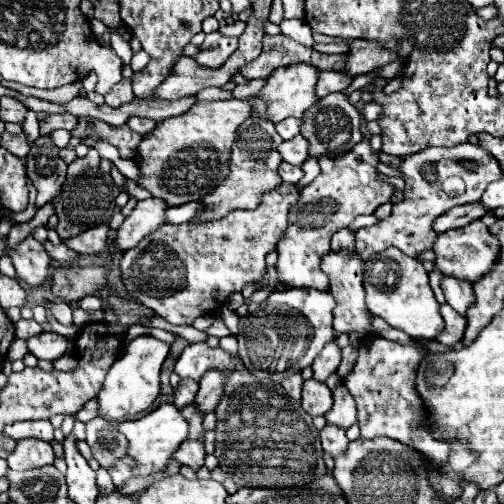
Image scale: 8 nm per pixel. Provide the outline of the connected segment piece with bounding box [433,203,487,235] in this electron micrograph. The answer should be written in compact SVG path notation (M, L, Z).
M469 203L469 205L453 207L445 215L441 215L441 219L437 219L437 223L433 223L433 231L437 231L437 235L443 235L449 229L465 227L467 223L481 219L485 213L487 213L487 209L481 207L481 203Z

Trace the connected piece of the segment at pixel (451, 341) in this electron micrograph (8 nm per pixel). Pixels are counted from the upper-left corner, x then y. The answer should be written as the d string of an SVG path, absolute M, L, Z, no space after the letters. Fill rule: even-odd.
M447 303L441 305L441 317L445 319L445 329L437 337L437 341L445 343L445 345L457 345L463 339L463 331L467 325L465 317L461 313L457 313L453 307L449 307Z

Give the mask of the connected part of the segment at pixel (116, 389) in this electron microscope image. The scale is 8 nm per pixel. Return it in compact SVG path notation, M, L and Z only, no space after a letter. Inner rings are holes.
M143 335L143 337L137 337L133 339L121 359L117 359L105 381L103 381L103 387L97 395L97 401L99 401L99 417L105 417L105 419L123 419L127 415L135 415L135 413L141 413L141 411L147 411L151 407L151 403L157 399L159 395L159 371L161 371L161 365L169 353L169 345L151 337L151 335Z

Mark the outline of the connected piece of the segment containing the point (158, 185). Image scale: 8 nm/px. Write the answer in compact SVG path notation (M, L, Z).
M201 101L185 115L161 121L149 135L143 137L137 149L137 167L141 171L139 185L167 201L171 207L187 201L199 201L229 175L231 147L239 125L253 115L249 101Z

